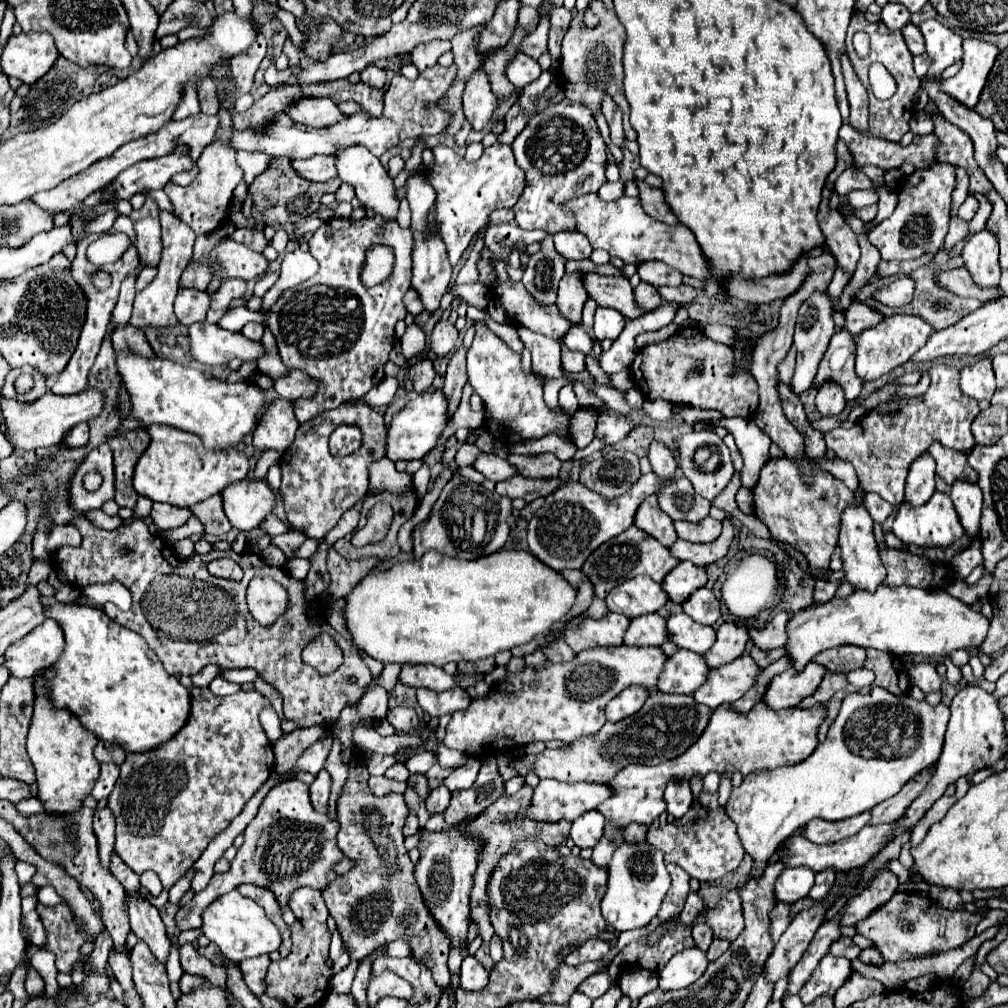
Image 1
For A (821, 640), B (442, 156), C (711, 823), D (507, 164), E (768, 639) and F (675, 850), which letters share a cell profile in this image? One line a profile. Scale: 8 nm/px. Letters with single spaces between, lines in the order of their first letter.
A
B D
C F
E

